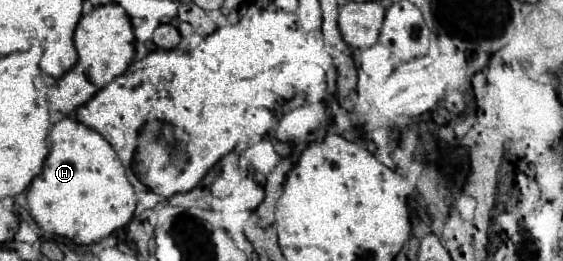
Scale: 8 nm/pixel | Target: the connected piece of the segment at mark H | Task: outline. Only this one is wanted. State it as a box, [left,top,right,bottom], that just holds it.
[26,118,136,244]

